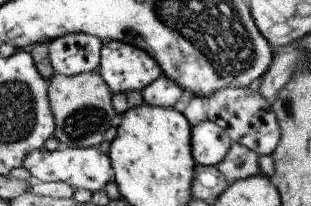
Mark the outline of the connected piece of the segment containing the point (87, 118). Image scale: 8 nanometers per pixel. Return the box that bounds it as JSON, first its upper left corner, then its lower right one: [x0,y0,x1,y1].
[44,71,117,151]

